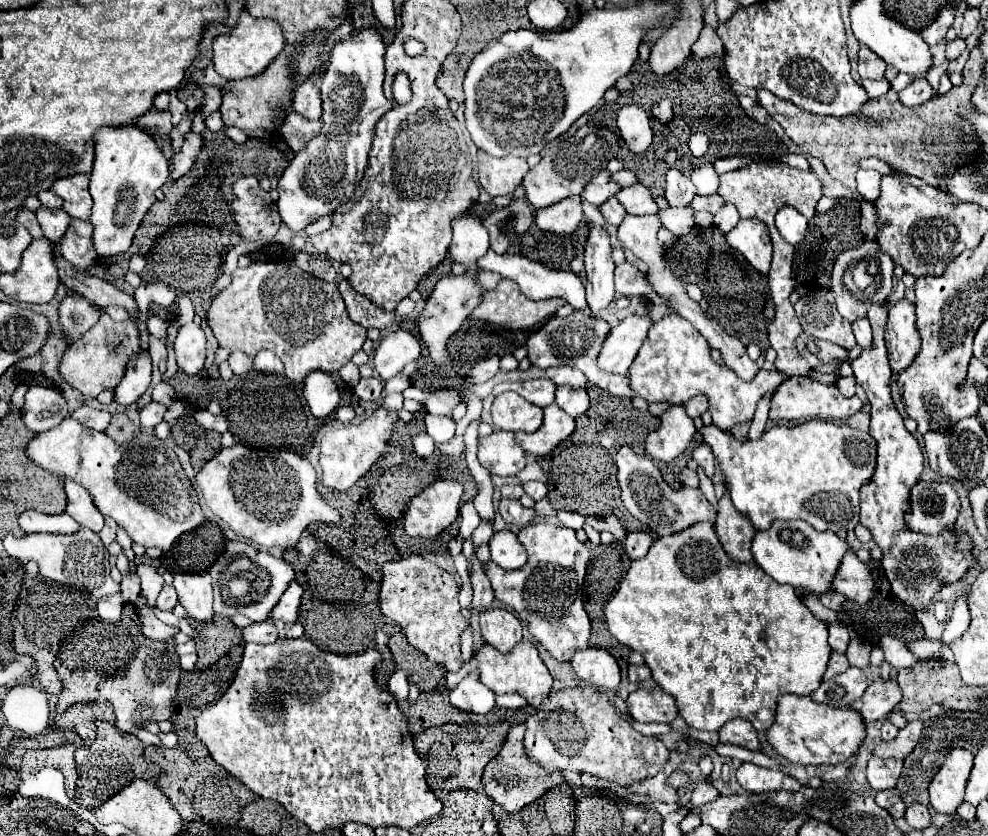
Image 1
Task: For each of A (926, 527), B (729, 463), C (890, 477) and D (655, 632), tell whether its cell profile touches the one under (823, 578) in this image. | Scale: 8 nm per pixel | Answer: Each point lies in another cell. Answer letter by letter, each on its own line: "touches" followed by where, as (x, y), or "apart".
A: apart
B: touches (806, 522)
C: apart
D: touches (772, 577)

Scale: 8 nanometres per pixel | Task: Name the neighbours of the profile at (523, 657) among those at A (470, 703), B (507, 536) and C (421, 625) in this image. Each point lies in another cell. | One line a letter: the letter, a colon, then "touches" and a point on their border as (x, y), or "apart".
A: touches (478, 678)
B: apart
C: touches (455, 671)

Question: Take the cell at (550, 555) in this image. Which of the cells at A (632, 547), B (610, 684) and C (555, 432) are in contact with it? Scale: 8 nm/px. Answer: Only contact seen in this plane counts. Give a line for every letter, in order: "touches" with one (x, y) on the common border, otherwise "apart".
A: apart
B: touches (576, 652)
C: apart

